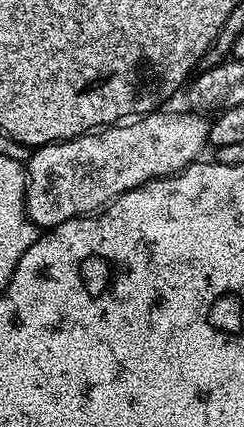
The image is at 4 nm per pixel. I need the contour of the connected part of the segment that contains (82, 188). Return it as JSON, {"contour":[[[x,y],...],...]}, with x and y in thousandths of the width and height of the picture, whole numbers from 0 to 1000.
{"contour":[[[816,262],[668,265],[590,267],[279,333],[156,344],[102,382],[115,511],[164,534],[246,529],[287,511],[426,489],[520,445],[590,436],[631,417],[705,415],[779,389],[832,349],[852,349],[852,279]]]}

